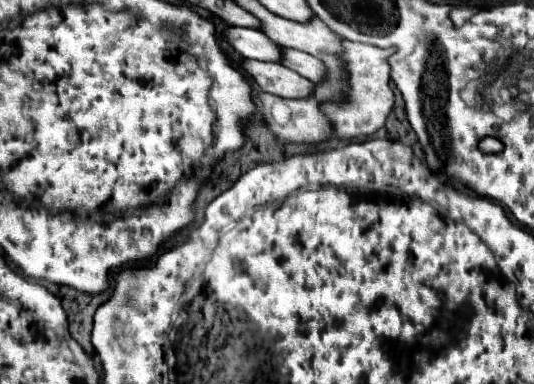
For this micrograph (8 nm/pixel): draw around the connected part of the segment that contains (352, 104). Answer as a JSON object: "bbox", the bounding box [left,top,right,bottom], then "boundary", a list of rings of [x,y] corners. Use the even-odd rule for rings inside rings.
{"bbox":[323,40,393,140],"boundary":[[[343,40],[343,46],[345,48],[341,58],[345,60],[345,68],[349,70],[349,80],[353,88],[349,90],[349,98],[345,102],[327,104],[323,106],[323,110],[335,128],[335,138],[347,140],[353,136],[373,134],[385,124],[385,118],[393,106],[393,90],[389,88],[389,64],[387,64],[389,52],[377,46],[351,40]]]}

